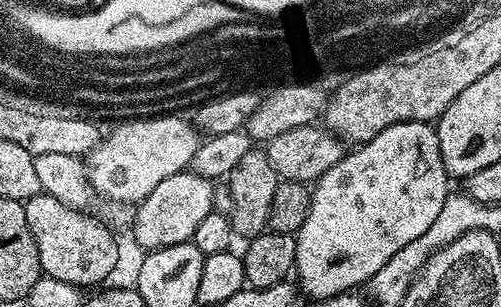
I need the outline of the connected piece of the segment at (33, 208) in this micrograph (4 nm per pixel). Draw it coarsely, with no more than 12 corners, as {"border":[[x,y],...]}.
{"border":[[43,192],[24,207],[47,277],[111,276],[116,238]]}

